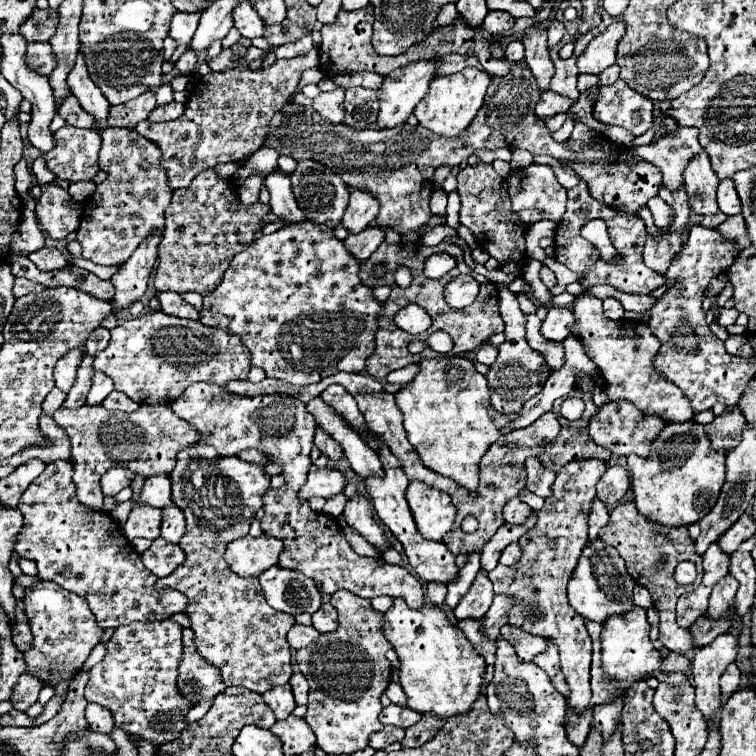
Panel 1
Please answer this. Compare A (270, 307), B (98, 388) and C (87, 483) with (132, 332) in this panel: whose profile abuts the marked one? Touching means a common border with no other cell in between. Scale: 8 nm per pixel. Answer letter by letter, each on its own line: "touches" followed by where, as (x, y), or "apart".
A: touches (231, 332)
B: touches (107, 376)
C: touches (154, 404)

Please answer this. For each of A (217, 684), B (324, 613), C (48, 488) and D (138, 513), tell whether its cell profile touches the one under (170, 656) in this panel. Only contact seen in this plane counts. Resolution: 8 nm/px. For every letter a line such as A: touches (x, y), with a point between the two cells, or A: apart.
A: touches (178, 670)
B: apart
C: touches (142, 622)
D: apart

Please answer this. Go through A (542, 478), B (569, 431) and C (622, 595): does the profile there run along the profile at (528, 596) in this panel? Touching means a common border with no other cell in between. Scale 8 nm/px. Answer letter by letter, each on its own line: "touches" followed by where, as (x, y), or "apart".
A: touches (551, 485)
B: touches (583, 458)
C: touches (568, 582)

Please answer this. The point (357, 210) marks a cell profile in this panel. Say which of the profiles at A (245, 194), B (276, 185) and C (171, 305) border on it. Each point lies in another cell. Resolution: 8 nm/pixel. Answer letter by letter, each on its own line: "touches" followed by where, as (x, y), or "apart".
A: apart
B: apart
C: apart

